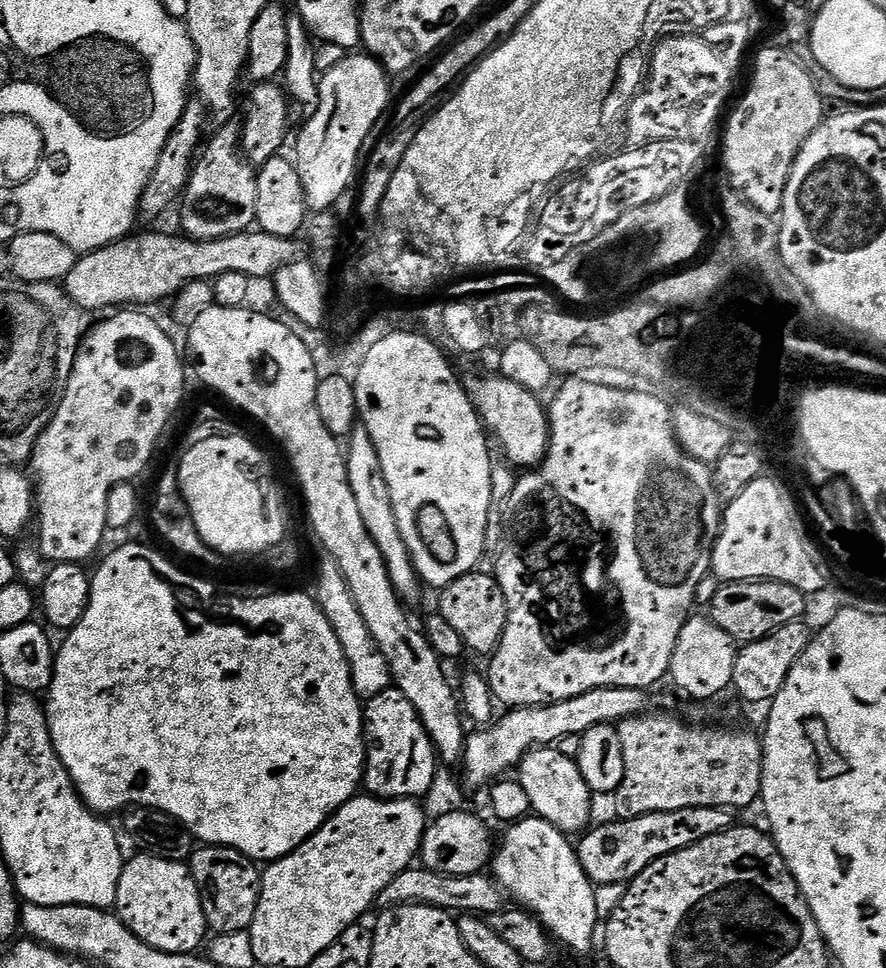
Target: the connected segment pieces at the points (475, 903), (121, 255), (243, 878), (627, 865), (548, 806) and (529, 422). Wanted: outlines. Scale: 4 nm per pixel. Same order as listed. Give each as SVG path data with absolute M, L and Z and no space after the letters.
M413 866L402 870L402 874L382 890L378 904L381 909L397 908L403 904L429 904L453 914L487 914L501 911L500 896L502 889L491 875L447 876L423 866Z
M259 230L204 241L162 232L148 232L137 240L132 239L118 240L105 248L83 253L74 270L66 274L63 290L85 313L93 314L103 308L120 310L125 306L148 306L144 304L171 299L188 284L213 280L224 273L242 273L253 280L269 279L301 255L295 239L282 239Z
M200 846L192 853L190 867L209 929L216 934L249 931L260 901L262 872L257 861L233 848Z
M698 806L645 816L615 818L616 820L610 821L609 824L597 823L591 830L584 832L579 837L580 844L578 840L575 845L576 857L593 885L627 886L634 878L638 878L638 874L642 874L642 870L646 870L646 866L658 862L658 858L669 856L671 852L688 848L702 838L710 838L710 834L725 832L727 828L733 827L732 816L733 813L726 808Z
M537 746L526 753L518 765L518 779L522 790L526 790L530 797L532 812L541 820L550 822L558 831L580 834L593 823L594 794L586 786L586 778L582 778L582 770L576 765L575 759L562 754L559 747Z
M499 374L472 376L463 381L463 386L491 439L500 443L505 458L509 460L505 461L520 470L537 467L548 446L549 430L548 413L545 405L540 405L541 397Z

